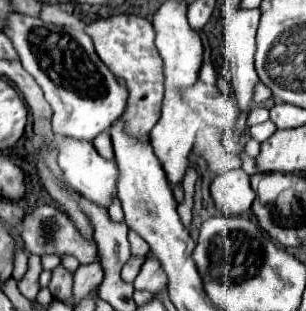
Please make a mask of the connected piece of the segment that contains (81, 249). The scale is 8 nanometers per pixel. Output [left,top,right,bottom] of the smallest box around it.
[20,206,98,264]

